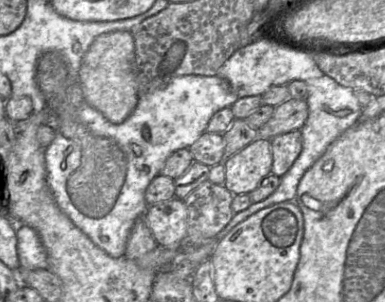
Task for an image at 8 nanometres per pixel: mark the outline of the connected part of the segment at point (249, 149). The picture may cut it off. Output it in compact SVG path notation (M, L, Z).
M257 137L237 153L223 161L224 186L233 194L248 194L271 173L272 151L270 139Z

